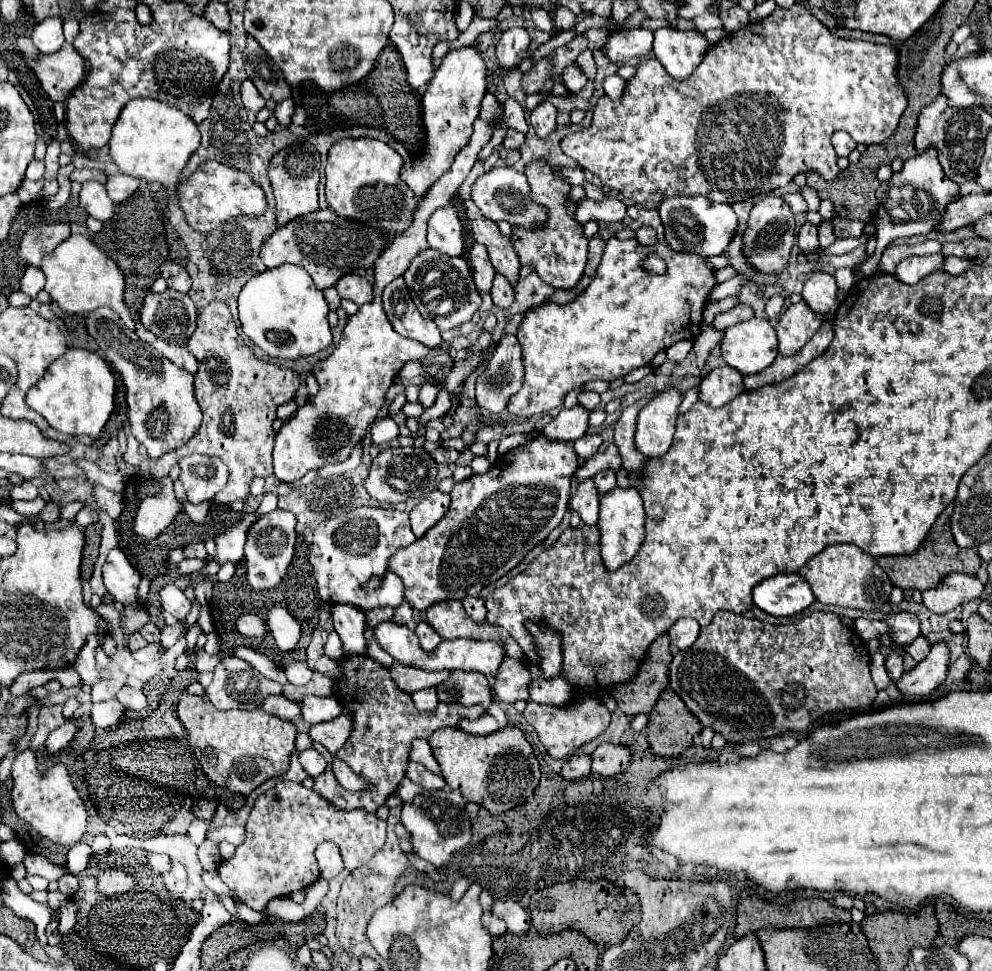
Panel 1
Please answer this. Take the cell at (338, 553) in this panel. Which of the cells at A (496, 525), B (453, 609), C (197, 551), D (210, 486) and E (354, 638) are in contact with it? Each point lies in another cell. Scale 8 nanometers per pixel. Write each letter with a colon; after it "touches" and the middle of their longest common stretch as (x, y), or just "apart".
A: touches (396, 572)
B: apart
C: apart
D: apart
E: touches (349, 604)

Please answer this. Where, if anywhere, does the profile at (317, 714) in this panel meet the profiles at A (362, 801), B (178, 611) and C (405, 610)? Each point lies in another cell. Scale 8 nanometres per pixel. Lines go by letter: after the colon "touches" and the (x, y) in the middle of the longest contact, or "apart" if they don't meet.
A: touches (338, 701)
B: apart
C: apart

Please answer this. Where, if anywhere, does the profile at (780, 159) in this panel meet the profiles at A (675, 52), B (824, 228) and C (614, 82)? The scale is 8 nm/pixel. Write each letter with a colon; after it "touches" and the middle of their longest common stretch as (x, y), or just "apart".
A: touches (673, 76)
B: apart
C: touches (620, 96)

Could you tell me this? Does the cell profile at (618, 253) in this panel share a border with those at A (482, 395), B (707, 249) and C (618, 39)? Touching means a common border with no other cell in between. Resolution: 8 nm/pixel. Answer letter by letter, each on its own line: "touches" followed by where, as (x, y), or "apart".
A: touches (522, 372)
B: touches (685, 251)
C: apart

